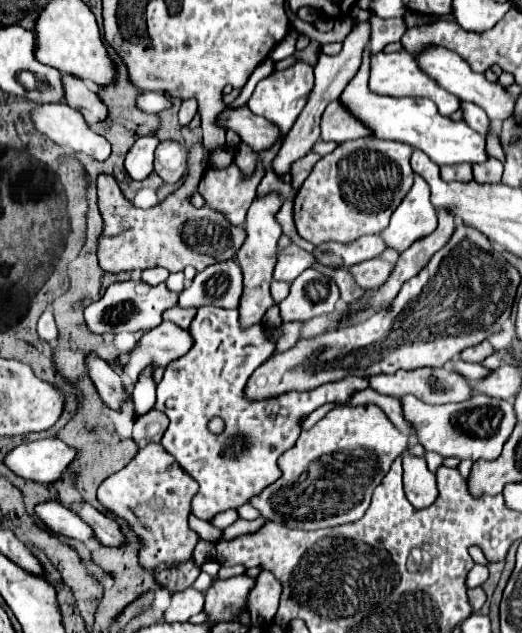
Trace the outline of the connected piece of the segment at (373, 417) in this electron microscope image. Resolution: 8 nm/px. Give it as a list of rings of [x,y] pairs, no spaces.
[[[375,403],[357,407],[335,407],[321,421],[317,421],[309,431],[303,431],[295,447],[283,457],[279,457],[279,469],[283,477],[269,485],[259,497],[251,499],[263,517],[275,523],[285,523],[293,529],[325,529],[343,523],[359,521],[371,505],[373,489],[383,481],[391,463],[409,449],[409,437],[399,433],[389,417]]]

